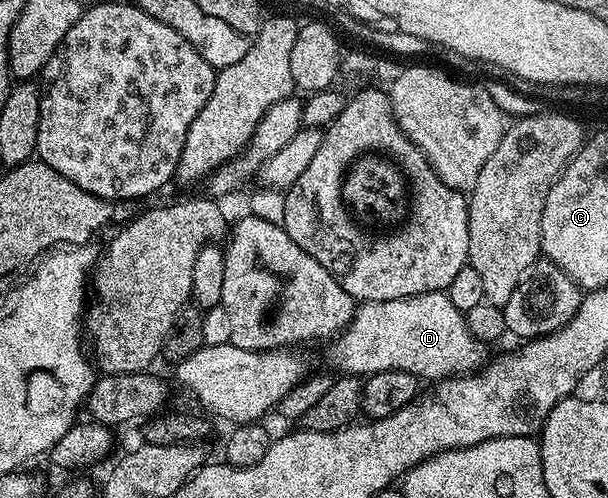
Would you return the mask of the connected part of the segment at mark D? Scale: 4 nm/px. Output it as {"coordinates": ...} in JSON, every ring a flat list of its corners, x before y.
{"coordinates":[[429,291,407,299,393,299,379,303,362,303,355,310,354,319,333,344,330,363,342,375,369,377,381,371,412,373,419,381,453,379,455,375,469,375,487,362,487,344,478,339,466,326,465,314,452,305,445,291]]}

